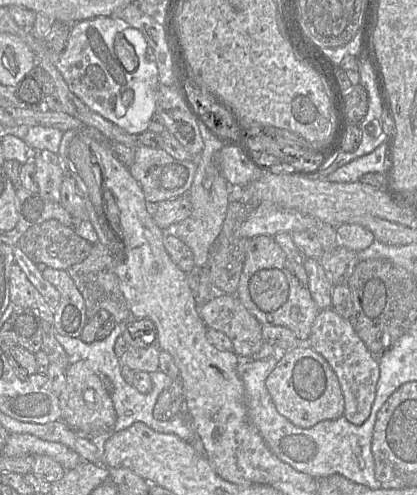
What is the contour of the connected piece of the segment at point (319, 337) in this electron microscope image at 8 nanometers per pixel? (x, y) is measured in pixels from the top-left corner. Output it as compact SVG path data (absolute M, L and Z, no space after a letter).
M332 308L319 311L311 329L308 346L320 354L336 373L344 395L344 416L346 419L354 425L362 425L371 413L376 396L376 386L380 372L377 358L369 352L349 320L342 318Z

